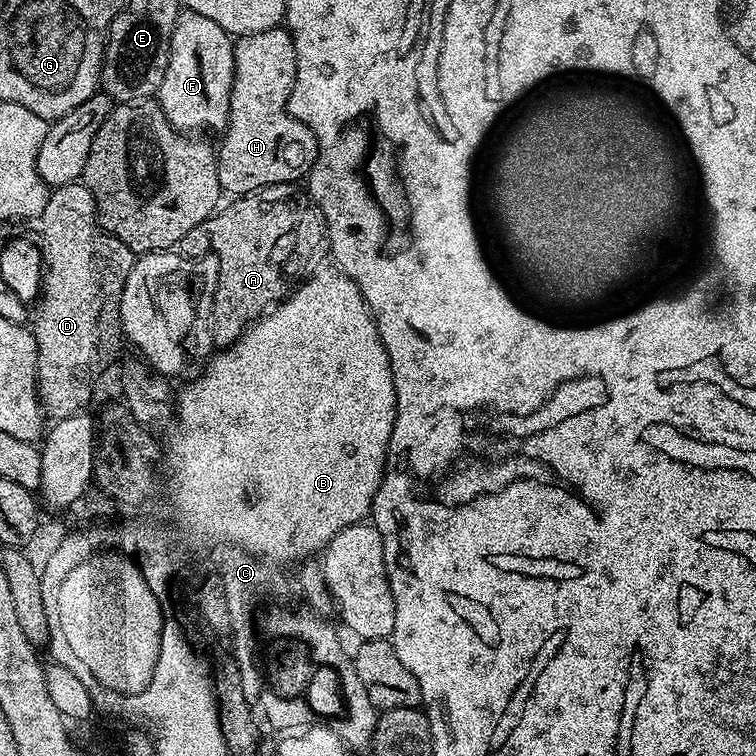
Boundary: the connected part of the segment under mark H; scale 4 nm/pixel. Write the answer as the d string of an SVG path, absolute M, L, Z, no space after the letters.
M281 26L279 28L271 28L270 30L266 30L265 32L259 32L258 34L250 34L249 36L239 37L235 41L234 44L234 86L230 92L230 114L228 115L228 127L223 129L222 137L224 136L224 141L221 142L220 148L218 144L218 155L216 158L216 169L218 170L218 182L220 183L221 189L225 193L232 192L231 195L233 197L244 196L247 192L256 192L259 188L265 188L266 186L274 186L275 184L287 184L291 185L293 183L292 180L300 180L303 181L305 177L307 177L308 173L312 171L312 167L314 166L314 162L316 161L316 135L311 132L308 127L306 127L297 116L292 116L288 112L288 99L290 98L290 94L292 93L292 87L294 86L294 82L296 81L296 51L294 50L294 42L292 41L292 36L288 33L287 27Z

